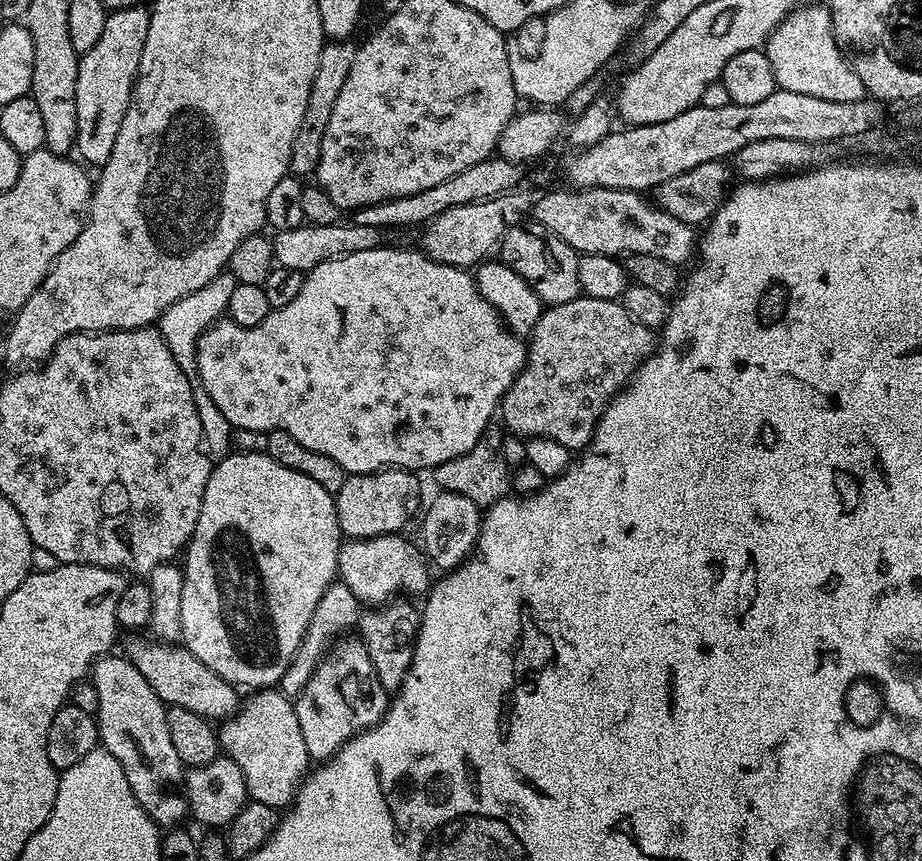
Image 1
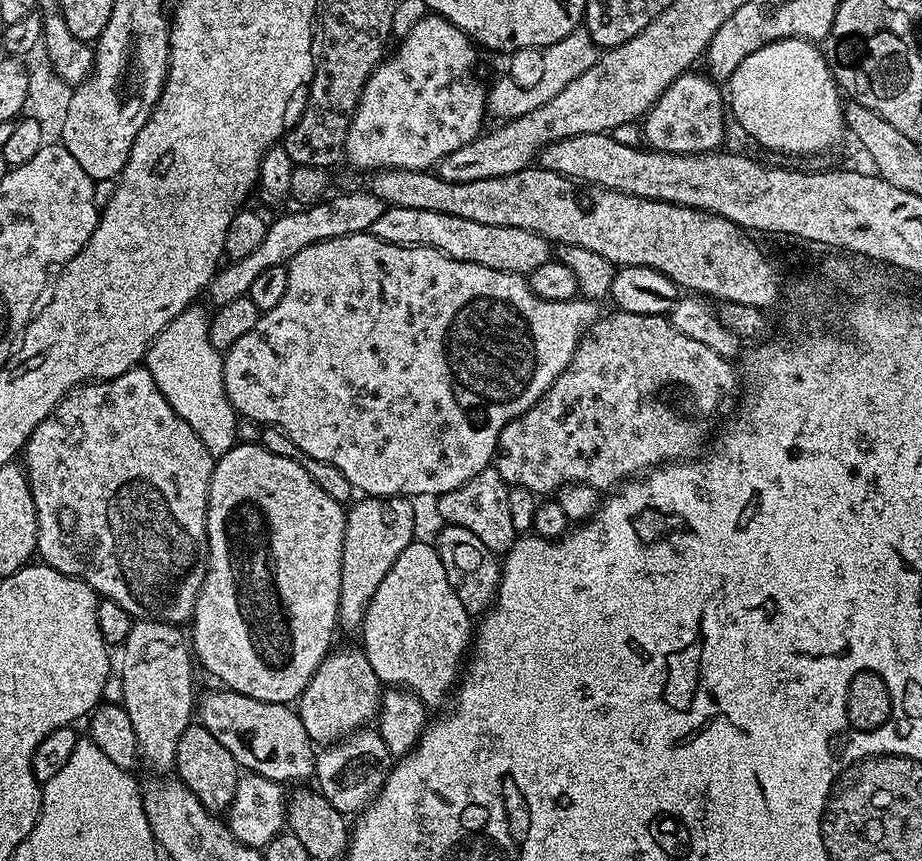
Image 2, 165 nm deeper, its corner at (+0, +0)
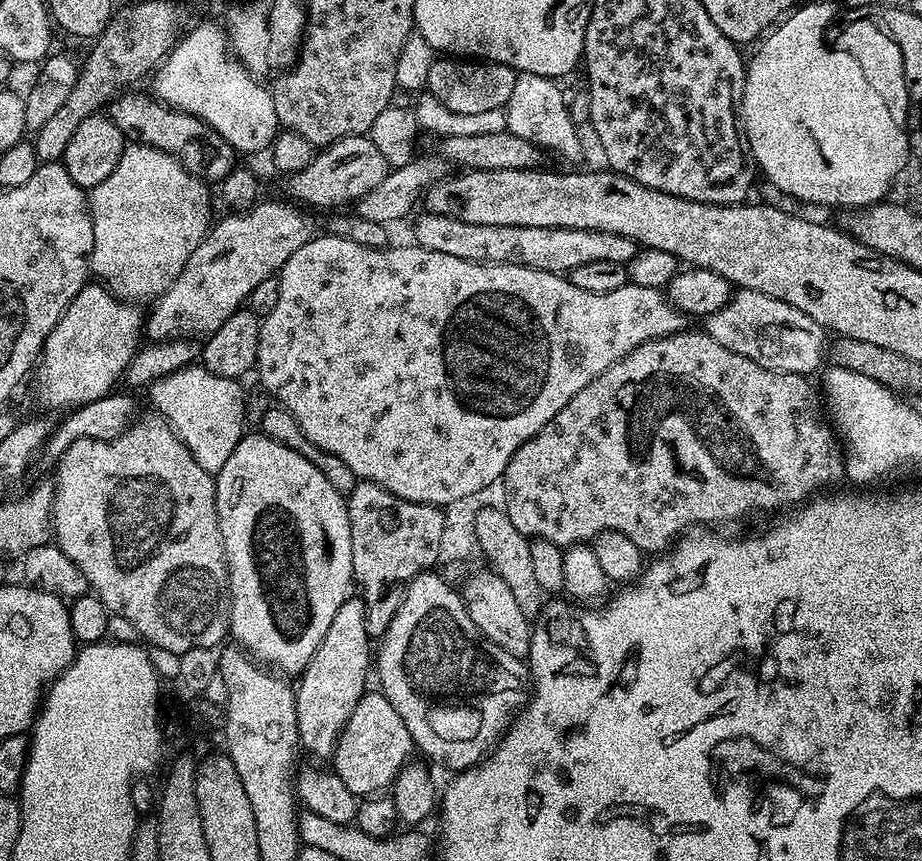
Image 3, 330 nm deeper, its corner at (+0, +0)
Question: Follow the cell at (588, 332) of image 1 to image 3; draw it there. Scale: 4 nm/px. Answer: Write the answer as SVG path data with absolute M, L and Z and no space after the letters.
M685 330L685 331L682 331L682 332L675 332L675 333L674 333L674 334L670 334L670 335L669 335L669 336L663 336L663 337L662 337L662 338L654 338L654 339L653 339L653 340L647 340L647 341L646 341L646 342L642 342L642 346L638 346L638 347L637 347L637 348L635 348L635 349L634 349L634 350L633 350L633 352L631 352L631 353L630 353L630 354L626 354L626 355L625 355L625 356L624 356L624 357L623 357L623 358L622 358L622 359L620 359L620 360L619 360L619 361L618 361L618 362L614 362L614 366L610 366L610 367L609 367L609 368L608 368L608 369L607 369L607 370L605 370L605 372L604 372L604 373L603 373L603 374L602 374L602 375L601 375L601 376L599 376L599 377L598 377L598 378L594 378L594 382L590 382L590 386L586 386L586 387L585 387L585 388L583 388L583 389L582 389L582 390L578 390L578 394L574 394L574 398L570 398L570 402L566 402L566 406L562 406L562 410L558 410L558 414L554 414L554 418L550 418L550 422L546 422L546 426L542 426L542 430L538 430L538 434L534 434L534 436L533 436L533 437L532 437L532 438L530 438L530 439L529 439L529 440L527 440L527 441L526 441L526 442L522 442L522 446L518 446L518 450L514 450L514 456L513 456L513 457L512 457L512 458L510 458L510 462L509 462L509 463L508 463L508 465L507 465L507 466L506 466L506 470L505 470L505 471L504 471L504 474L503 474L503 480L504 480L504 482L505 482L505 490L506 490L506 494L507 494L507 495L508 495L508 503L507 503L507 505L506 505L506 511L507 511L507 513L508 513L508 516L509 516L509 518L510 518L510 522L512 522L512 523L513 523L513 524L514 524L514 527L515 527L515 529L517 529L517 530L519 530L519 531L520 531L520 532L521 532L521 534L522 534L522 535L523 535L523 536L525 536L525 537L527 537L527 538L535 538L535 539L538 539L538 540L545 540L545 541L546 541L546 542L554 542L554 543L555 543L555 544L558 544L558 545L561 545L561 546L567 546L567 545L569 545L569 544L583 544L583 543L585 543L585 542L592 542L592 541L595 541L595 539L596 539L596 536L597 536L597 535L598 535L598 534L602 534L602 533L603 533L603 532L609 532L609 531L610 531L610 530L618 530L618 534L626 534L626 538L630 538L630 539L631 539L631 540L632 540L632 541L633 541L633 542L634 542L634 546L638 546L638 547L639 547L639 548L640 548L640 551L641 551L641 552L643 552L643 553L645 553L645 554L651 554L651 552L656 552L656 553L652 553L652 554L663 554L663 553L665 553L665 552L667 552L667 551L668 551L668 549L669 549L669 548L671 548L671 547L672 547L672 545L673 545L673 544L675 544L675 543L676 543L676 541L677 541L677 539L678 539L678 537L679 537L679 536L680 536L680 535L681 535L681 534L683 534L683 533L685 533L685 532L687 532L687 531L688 531L688 529L689 529L689 528L694 528L694 527L697 527L697 526L720 526L720 525L716 525L716 524L728 524L728 523L730 523L730 522L731 522L731 520L740 520L740 519L742 519L742 518L743 518L743 516L748 516L748 515L750 515L750 514L751 514L751 512L772 512L772 511L773 511L773 512L772 512L772 513L775 513L775 512L776 512L776 511L777 511L777 510L788 510L788 509L791 509L791 508L792 508L792 507L793 507L793 506L796 506L796 505L799 505L799 504L800 504L800 503L801 503L801 502L804 502L804 501L807 501L807 500L808 500L808 499L809 499L809 498L812 498L812 497L815 497L815 496L816 496L816 495L817 495L817 493L819 493L819 492L820 492L820 491L821 491L821 490L828 490L828 489L831 489L831 488L832 488L832 487L833 487L833 486L836 486L836 485L832 485L832 486L831 486L831 484L836 484L836 483L838 483L838 482L839 482L839 480L841 480L841 481L843 481L843 480L844 480L844 479L845 479L845 475L844 475L844 452L843 452L843 451L842 451L842 448L841 448L841 445L840 445L840 444L839 444L839 443L838 443L838 436L837 436L837 433L836 433L836 432L835 432L835 431L834 431L834 429L833 429L833 427L832 427L832 425L831 425L831 423L830 423L830 420L829 420L829 417L828 417L828 416L827 416L827 415L826 415L826 412L825 412L825 409L824 409L824 408L823 408L823 407L822 407L822 396L821 396L821 393L820 393L820 392L819 392L819 391L818 391L818 388L817 388L817 385L816 385L816 388L815 388L815 386L814 386L814 385L812 385L812 384L811 384L811 382L810 382L810 381L811 381L811 379L809 379L809 377L808 377L808 376L799 376L799 375L798 375L798 374L790 374L790 373L789 373L789 372L771 372L771 371L770 371L770 370L769 370L769 369L768 369L768 368L763 368L763 367L762 367L762 366L758 366L758 362L750 362L750 358L742 358L742 354L734 354L734 350L726 350L726 346L722 346L722 345L721 345L721 344L720 344L720 343L719 343L719 342L714 342L714 338L710 338L710 337L709 337L709 336L708 336L708 333L707 333L707 331L704 331L704 330L700 330L700 332L691 332L691 330Z

